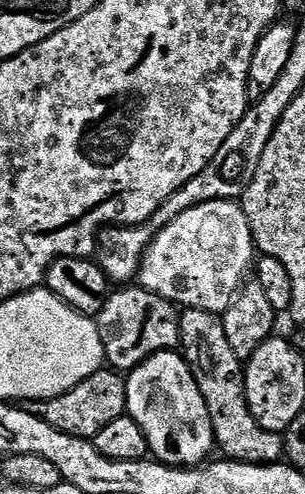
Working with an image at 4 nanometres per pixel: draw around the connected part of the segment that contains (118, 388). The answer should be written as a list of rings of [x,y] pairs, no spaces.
[[[102,369],[91,373],[91,377],[79,381],[79,385],[75,385],[70,391],[64,391],[62,395],[57,395],[53,399],[44,401],[30,402],[27,410],[35,417],[47,421],[47,425],[51,425],[55,429],[59,429],[71,437],[79,437],[80,439],[93,441],[96,440],[99,433],[103,433],[103,429],[107,429],[107,425],[111,425],[111,421],[119,421],[120,419],[126,418],[127,379],[124,374],[118,373],[112,369]]]

